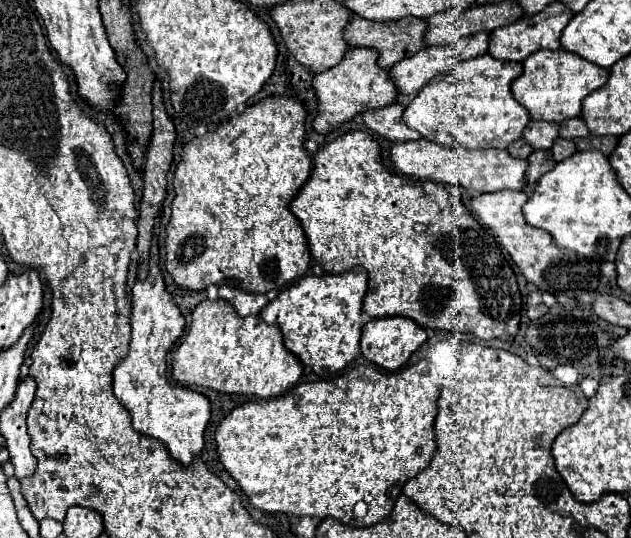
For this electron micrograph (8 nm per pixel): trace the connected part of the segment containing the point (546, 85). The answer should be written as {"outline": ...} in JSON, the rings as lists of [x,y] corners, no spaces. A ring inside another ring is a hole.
{"outline":[[[541,49],[523,61],[523,73],[511,83],[511,93],[529,111],[531,119],[561,123],[563,119],[577,117],[581,113],[581,101],[591,91],[603,87],[607,79],[607,69],[589,63],[575,53],[569,53],[565,49]]]}

